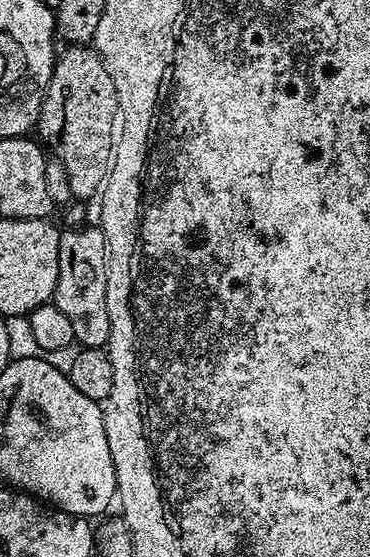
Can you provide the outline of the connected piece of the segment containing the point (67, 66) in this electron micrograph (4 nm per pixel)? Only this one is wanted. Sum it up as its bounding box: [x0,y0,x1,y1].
[37,45,119,201]

